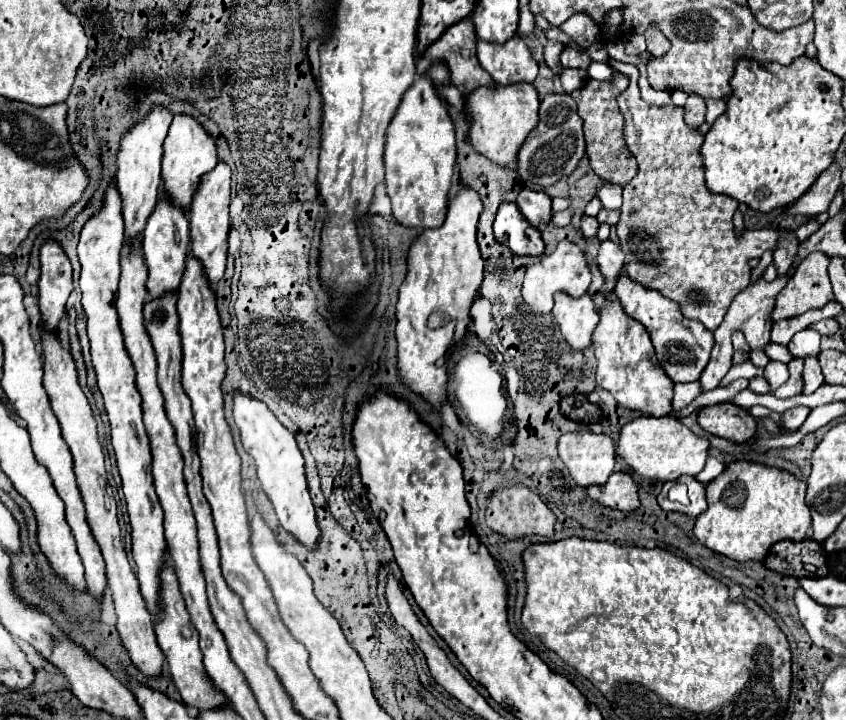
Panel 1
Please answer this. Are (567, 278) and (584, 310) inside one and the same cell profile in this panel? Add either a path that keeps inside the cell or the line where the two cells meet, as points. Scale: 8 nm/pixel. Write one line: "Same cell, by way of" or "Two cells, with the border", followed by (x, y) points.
Two cells, with the border (550, 315), (555, 304), (554, 294), (556, 292), (566, 291), (568, 294), (573, 295), (573, 297), (580, 297), (588, 291)

